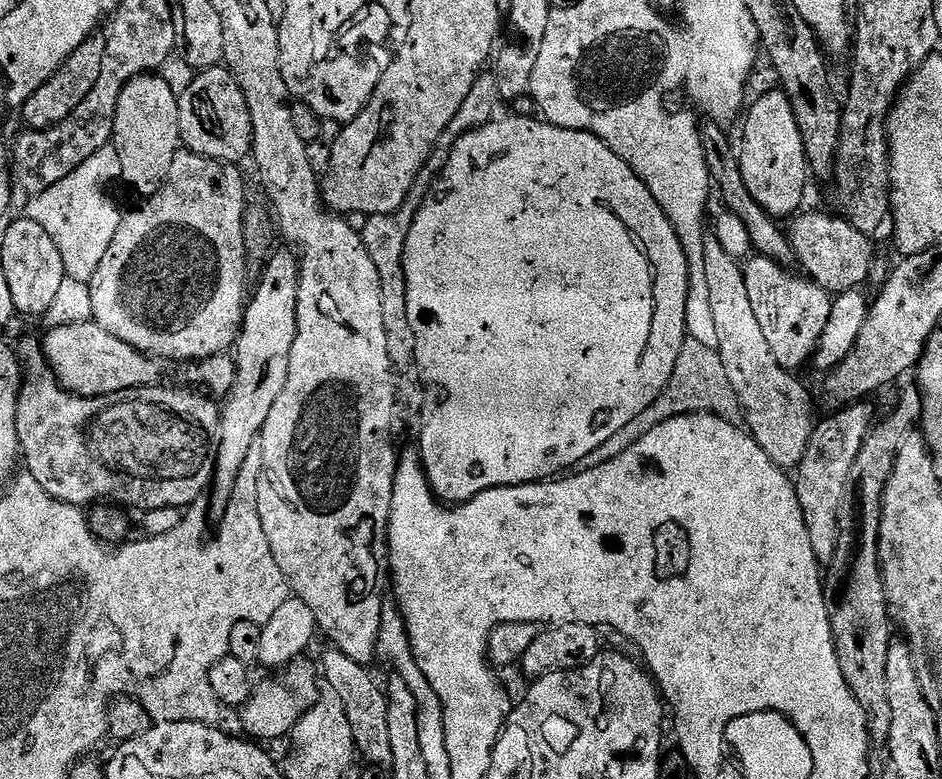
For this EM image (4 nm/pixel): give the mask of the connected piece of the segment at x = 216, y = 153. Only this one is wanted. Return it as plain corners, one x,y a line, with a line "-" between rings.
227,67
206,68
195,73
189,89
178,96
180,139
187,151
211,160
239,165
252,150
252,122
246,94

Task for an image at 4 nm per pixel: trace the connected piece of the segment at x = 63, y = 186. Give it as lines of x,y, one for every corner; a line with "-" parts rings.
109,146
90,154
74,174
66,174
62,182
54,182
50,190
35,193
29,199
32,201
28,204
27,219
38,222
38,226
54,238
54,246
58,246
58,254
62,254
64,275
69,281
90,282
106,250
110,250
110,242
114,242
122,219
115,192
116,183
119,185
123,178
118,150

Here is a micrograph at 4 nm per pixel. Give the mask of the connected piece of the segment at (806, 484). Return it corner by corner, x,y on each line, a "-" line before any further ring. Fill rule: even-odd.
857,402
831,413
826,420
813,427
810,442
800,467
796,470
796,497
802,508
810,544
815,558
821,564
832,560
838,542
838,507
845,494
846,483
850,478
851,467
861,450
862,442
871,432
874,408
870,402

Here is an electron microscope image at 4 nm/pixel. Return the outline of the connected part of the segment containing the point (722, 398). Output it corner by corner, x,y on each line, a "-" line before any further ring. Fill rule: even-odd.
688,338
682,346
682,354
678,354
678,362
674,362
674,374
660,397
650,402
650,406
646,406
646,410
642,410
638,418
626,422
626,426
622,426
618,434
612,435
607,442
602,442
598,450
586,454
586,458
582,458
582,462
578,465
579,471
594,470
594,466
602,466
602,462
610,462
610,458
618,458
618,454
626,454
626,450
630,450
634,442
650,434
654,426
662,426
662,422
670,418
685,416
691,412
710,412
713,416
720,416
731,424
744,424
744,407
738,402
738,394
734,386
730,386
730,378
726,378
726,366
722,366
722,358
715,348
704,346
702,342
694,342

